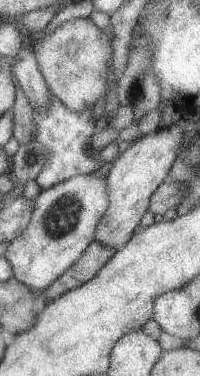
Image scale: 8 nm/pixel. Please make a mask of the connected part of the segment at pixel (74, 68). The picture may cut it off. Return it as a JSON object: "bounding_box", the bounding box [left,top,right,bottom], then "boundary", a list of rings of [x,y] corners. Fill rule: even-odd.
{"bounding_box":[29,17,113,112],"boundary":[[[77,17],[63,22],[39,42],[33,38],[29,40],[40,72],[53,96],[72,112],[93,110],[97,100],[104,94],[113,55],[111,40],[106,33],[98,29],[88,17]]]}

